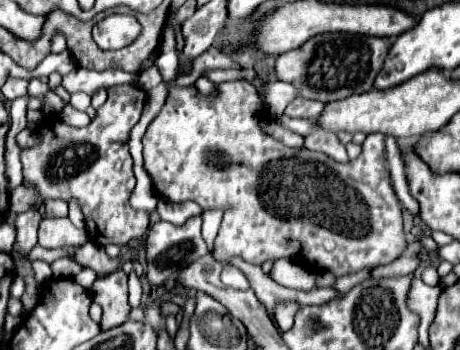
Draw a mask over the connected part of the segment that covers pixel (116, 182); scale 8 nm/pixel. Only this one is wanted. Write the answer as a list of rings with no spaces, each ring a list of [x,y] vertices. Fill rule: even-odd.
[[[120,84],[108,90],[106,104],[96,112],[96,118],[84,128],[72,128],[58,116],[48,116],[38,126],[42,136],[40,146],[22,150],[24,182],[38,186],[44,200],[78,198],[86,220],[90,242],[98,246],[128,244],[148,232],[150,216],[144,210],[130,206],[130,194],[136,186],[132,172],[132,156],[128,152],[130,130],[140,120],[146,104],[146,92],[136,84]]]

